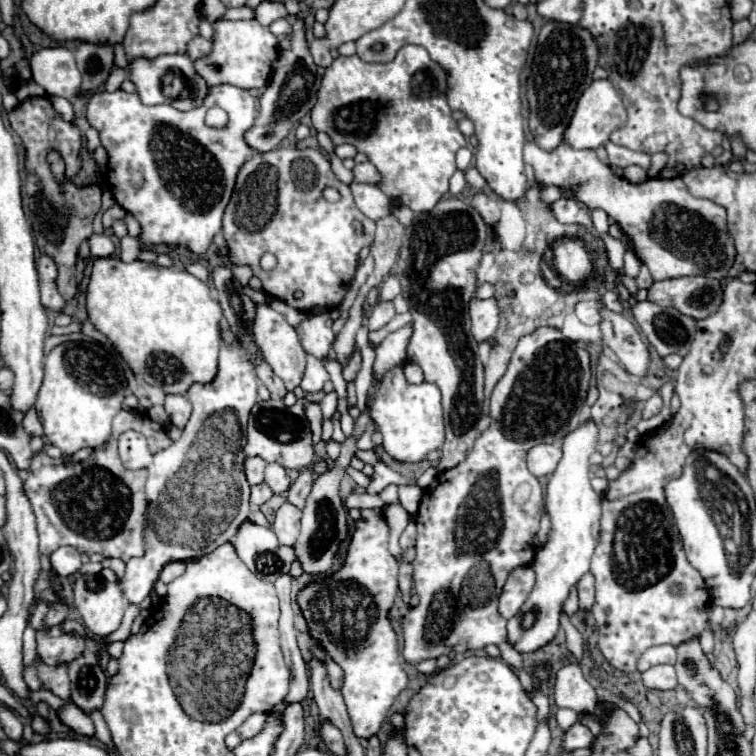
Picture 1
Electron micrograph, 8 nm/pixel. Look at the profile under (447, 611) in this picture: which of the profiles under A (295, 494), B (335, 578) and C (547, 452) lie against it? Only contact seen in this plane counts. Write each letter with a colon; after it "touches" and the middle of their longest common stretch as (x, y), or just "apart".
A: apart
B: touches (400, 655)
C: touches (528, 467)

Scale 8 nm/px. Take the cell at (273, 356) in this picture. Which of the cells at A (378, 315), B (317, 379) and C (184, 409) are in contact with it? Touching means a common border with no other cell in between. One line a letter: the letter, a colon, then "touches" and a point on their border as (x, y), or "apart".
A: apart
B: touches (303, 370)
C: apart

